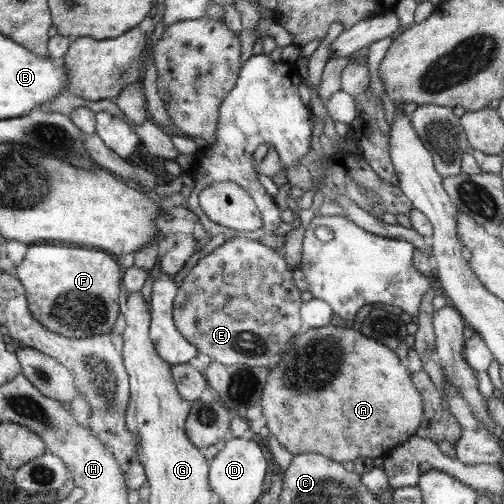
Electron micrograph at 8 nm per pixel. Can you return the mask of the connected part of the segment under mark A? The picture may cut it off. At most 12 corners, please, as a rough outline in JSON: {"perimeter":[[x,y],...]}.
{"perimeter":[[307,328],[259,406],[292,455],[373,459],[422,422],[389,348]]}

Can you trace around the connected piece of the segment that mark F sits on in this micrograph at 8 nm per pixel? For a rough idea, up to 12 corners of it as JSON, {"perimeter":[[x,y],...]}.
{"perimeter":[[28,245],[13,274],[67,338],[107,332],[119,268],[95,249]]}

